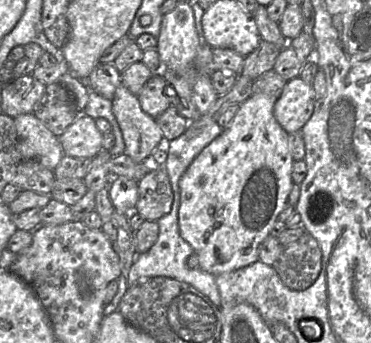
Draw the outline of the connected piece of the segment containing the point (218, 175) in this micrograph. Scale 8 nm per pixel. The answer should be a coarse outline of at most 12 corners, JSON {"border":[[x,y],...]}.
{"border":[[253,94],[179,181],[203,272],[256,263],[292,187],[276,97]]}

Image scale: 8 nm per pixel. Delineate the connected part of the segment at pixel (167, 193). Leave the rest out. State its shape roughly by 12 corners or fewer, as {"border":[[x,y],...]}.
{"border":[[165,168],[138,181],[136,213],[157,221],[170,213]]}

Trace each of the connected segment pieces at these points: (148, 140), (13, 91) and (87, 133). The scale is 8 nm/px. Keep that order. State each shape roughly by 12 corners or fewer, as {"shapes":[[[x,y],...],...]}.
{"shapes":[[[124,85],[111,102],[125,154],[145,162],[164,139]],[[32,75],[2,85],[1,108],[16,118],[33,114],[46,85]],[[80,116],[59,137],[65,155],[91,160],[103,151],[95,120]]]}

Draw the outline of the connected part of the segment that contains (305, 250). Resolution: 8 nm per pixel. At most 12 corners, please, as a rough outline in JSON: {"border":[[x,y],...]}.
{"border":[[305,233],[272,265],[294,291],[310,288],[322,267],[317,240]]}

